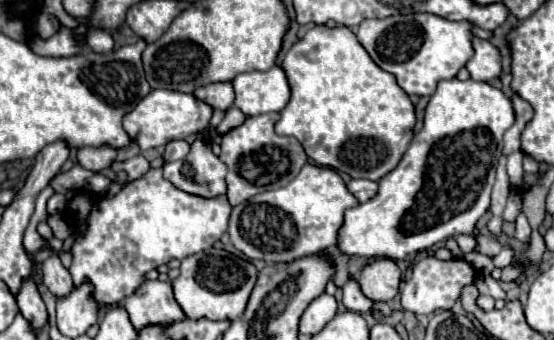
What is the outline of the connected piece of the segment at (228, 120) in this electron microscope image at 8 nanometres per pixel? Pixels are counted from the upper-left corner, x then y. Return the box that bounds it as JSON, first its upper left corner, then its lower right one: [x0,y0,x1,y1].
[217,106,245,134]

